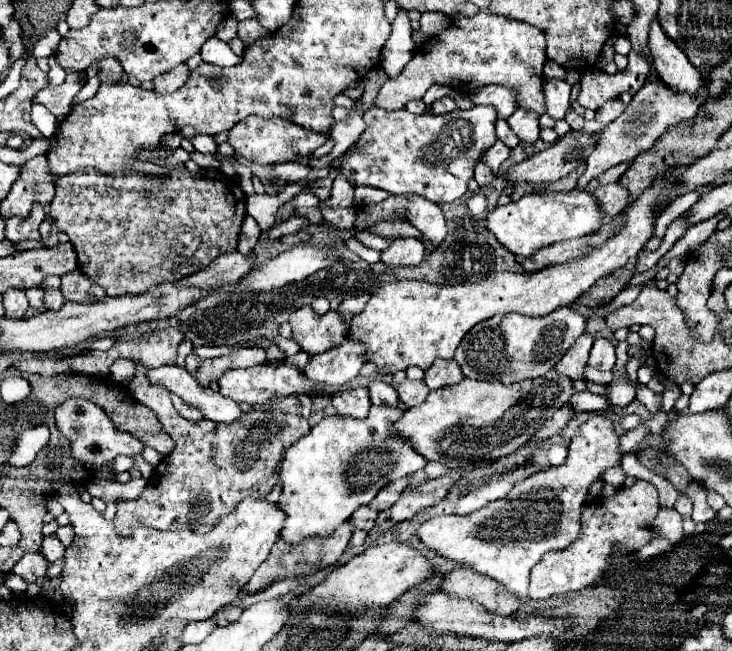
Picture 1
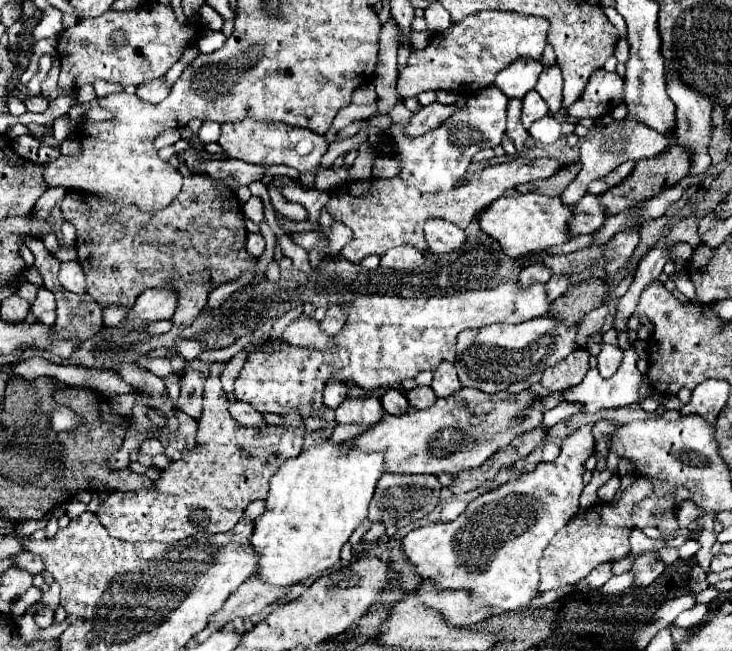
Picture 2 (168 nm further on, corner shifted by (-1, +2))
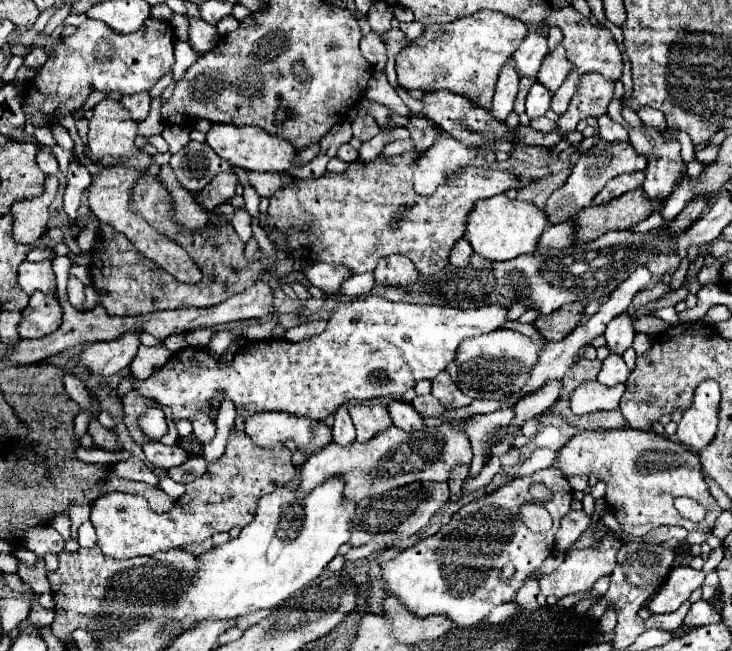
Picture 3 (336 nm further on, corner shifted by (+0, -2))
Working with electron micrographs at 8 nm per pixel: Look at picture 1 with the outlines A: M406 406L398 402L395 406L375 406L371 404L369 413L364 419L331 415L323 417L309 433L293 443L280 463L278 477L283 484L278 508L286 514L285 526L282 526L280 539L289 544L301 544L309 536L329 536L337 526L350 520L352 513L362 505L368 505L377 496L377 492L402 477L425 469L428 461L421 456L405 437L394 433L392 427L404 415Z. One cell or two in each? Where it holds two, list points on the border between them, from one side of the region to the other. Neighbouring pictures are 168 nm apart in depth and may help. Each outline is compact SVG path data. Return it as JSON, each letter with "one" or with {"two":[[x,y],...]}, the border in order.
{"A":"one"}

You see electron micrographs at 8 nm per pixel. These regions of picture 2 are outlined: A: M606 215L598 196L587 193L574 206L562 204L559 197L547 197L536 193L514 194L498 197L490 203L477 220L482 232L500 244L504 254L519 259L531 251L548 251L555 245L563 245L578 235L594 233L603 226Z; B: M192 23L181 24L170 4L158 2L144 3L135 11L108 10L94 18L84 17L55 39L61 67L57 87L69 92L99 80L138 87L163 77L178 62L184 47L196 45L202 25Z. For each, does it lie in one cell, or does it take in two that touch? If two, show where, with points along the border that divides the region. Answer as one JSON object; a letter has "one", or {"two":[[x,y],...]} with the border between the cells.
{"A":{"two":[[573,206],[568,222],[568,232],[571,237]]},"B":"one"}

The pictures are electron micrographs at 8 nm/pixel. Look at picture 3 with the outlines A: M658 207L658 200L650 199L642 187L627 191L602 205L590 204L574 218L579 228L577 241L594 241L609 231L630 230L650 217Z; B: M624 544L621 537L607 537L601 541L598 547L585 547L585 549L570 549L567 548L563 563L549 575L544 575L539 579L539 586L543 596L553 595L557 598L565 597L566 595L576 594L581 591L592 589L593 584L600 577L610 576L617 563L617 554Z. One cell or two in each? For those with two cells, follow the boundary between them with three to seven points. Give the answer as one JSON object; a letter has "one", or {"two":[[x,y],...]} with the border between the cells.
{"A":"one","B":"one"}

